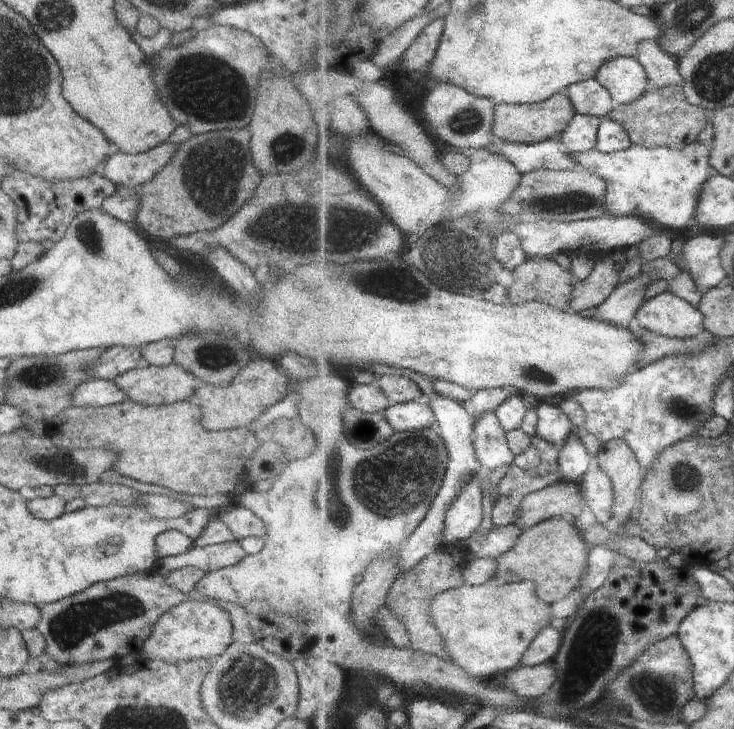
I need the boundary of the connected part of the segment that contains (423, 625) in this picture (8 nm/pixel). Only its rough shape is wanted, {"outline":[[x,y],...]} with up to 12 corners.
{"outline":[[442,546],[402,573],[386,604],[410,629],[410,650],[454,661],[431,604],[467,584],[473,559]]}

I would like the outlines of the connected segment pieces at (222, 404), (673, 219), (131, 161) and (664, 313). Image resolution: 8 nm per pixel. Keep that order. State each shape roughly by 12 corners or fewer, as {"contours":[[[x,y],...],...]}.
{"contours":[[[255,358],[232,386],[197,384],[206,430],[246,427],[288,396],[270,359]],[[713,150],[570,151],[607,180],[610,215],[686,230]],[[166,141],[149,151],[119,151],[106,162],[104,177],[135,189],[173,159]],[[668,290],[648,299],[636,326],[670,338],[707,330],[705,314]]]}

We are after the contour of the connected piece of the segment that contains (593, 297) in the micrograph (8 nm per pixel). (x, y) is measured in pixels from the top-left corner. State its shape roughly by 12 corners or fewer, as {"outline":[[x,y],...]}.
{"outline":[[610,255],[596,258],[568,312],[599,307],[620,285]]}

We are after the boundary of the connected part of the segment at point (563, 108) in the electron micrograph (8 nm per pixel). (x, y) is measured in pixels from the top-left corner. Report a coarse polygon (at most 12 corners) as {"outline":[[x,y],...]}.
{"outline":[[566,92],[499,103],[494,134],[509,143],[563,135],[577,113]]}

